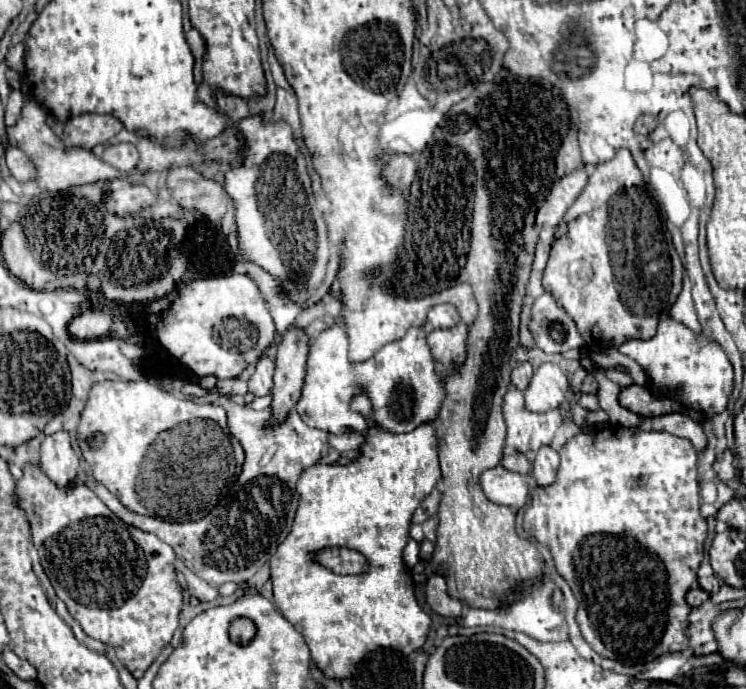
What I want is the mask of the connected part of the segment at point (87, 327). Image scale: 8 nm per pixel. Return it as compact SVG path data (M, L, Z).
M103 308L85 310L83 314L75 316L69 324L69 332L73 334L73 338L81 338L81 340L101 338L109 334L109 330L111 330L111 316Z

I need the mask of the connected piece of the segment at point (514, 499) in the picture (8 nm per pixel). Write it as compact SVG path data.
M503 466L485 470L485 474L481 476L481 488L485 496L495 504L505 504L513 510L519 510L527 504L529 484L525 476Z

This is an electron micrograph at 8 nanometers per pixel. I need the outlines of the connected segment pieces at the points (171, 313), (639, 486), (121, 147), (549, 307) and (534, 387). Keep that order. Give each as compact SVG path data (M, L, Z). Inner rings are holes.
M229 274L179 284L165 298L151 302L147 310L161 346L199 378L211 374L237 378L249 366L247 350L257 350L257 344L271 344L275 338L275 324L265 298L249 276Z
M607 426L595 432L581 432L567 440L567 444L559 450L561 466L557 472L557 480L551 486L537 486L531 496L531 506L525 510L523 528L537 538L539 544L551 550L555 560L557 572L567 580L571 586L577 602L585 608L595 632L603 640L605 648L611 652L613 660L625 664L643 664L659 658L665 652L679 652L687 648L687 616L691 606L687 604L685 596L691 586L697 582L697 570L703 560L703 542L707 538L707 522L701 516L701 494L699 494L699 476L697 476L697 452L687 438L673 436L669 432L655 432L655 430L641 430L641 428L625 428L625 426Z
M113 144L113 146L107 146L103 156L101 156L105 162L109 162L111 166L115 166L117 170L121 172L131 172L137 162L139 162L139 152L133 144Z
M543 294L533 304L531 332L535 344L547 354L563 354L571 348L581 348L583 338L575 322L561 310L551 294Z
M541 364L525 390L525 406L531 412L547 412L559 408L569 388L565 372L557 364Z

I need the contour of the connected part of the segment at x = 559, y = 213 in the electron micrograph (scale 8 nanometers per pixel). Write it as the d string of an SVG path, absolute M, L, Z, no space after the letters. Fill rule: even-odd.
M577 168L571 174L565 174L559 178L559 182L553 184L547 200L537 210L537 224L551 224L557 226L565 214L565 210L575 202L575 198L581 194L581 190L587 184L587 172L585 168Z

